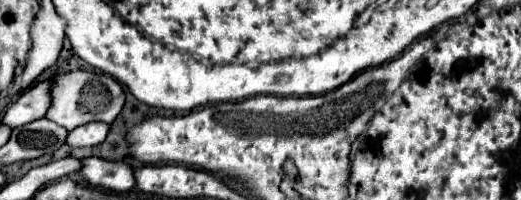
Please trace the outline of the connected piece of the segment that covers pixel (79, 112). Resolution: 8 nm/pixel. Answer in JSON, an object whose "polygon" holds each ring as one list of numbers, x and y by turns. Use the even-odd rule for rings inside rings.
{"polygon":[[73,70,73,72,61,72,53,76,51,80,51,106,47,110,45,118,51,118,51,122,57,122,59,126,73,130,81,124,89,122,107,122,111,124,117,114,121,112,125,102,125,94,121,84,103,72,89,72,89,70]]}

